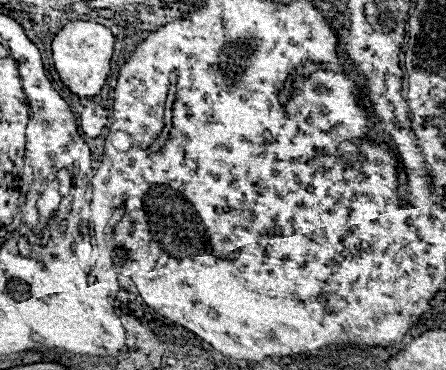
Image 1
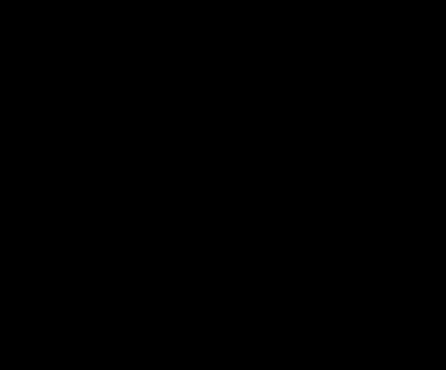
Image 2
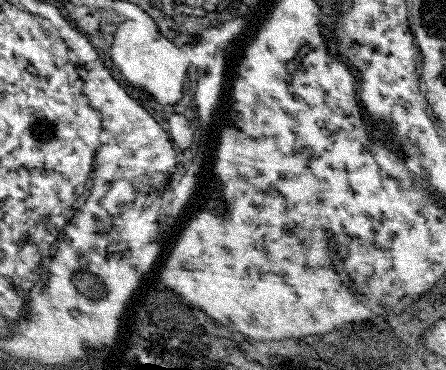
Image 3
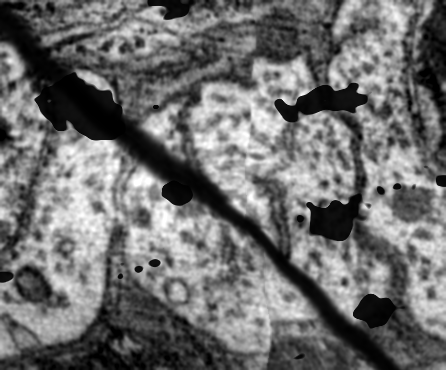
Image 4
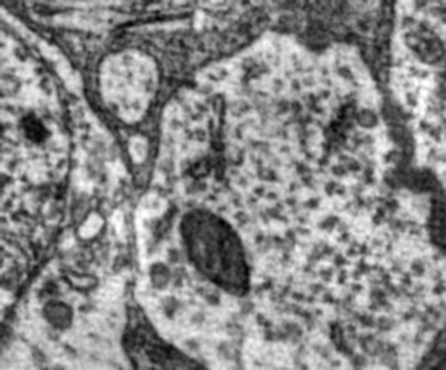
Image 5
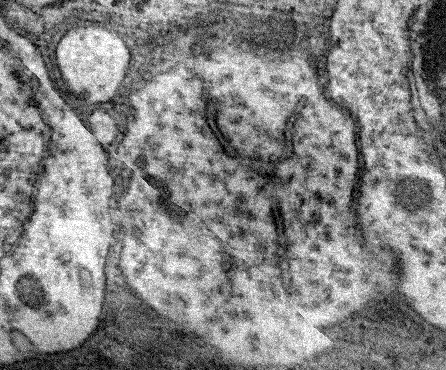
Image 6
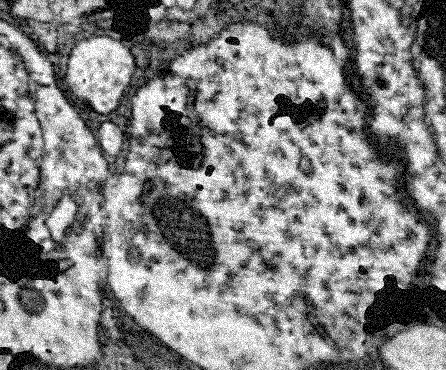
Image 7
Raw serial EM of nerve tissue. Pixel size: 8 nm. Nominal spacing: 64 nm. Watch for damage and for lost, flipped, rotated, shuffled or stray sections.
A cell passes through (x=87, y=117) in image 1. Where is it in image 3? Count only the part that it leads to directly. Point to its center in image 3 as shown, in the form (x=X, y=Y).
(x=182, y=130)

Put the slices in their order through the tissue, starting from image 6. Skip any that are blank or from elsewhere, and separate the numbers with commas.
6, 4, 3, 7, 5, 1

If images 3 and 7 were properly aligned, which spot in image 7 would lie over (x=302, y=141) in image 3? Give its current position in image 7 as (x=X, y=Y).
(x=273, y=178)

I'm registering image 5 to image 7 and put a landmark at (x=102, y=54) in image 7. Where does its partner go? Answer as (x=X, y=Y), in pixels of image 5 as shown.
(x=132, y=69)

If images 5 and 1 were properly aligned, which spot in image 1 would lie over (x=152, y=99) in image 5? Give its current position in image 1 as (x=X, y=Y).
(x=108, y=75)

